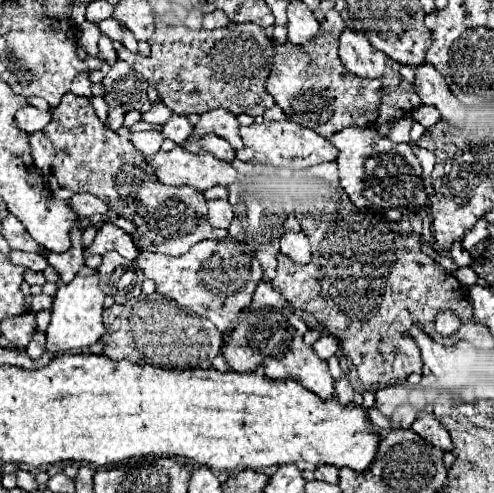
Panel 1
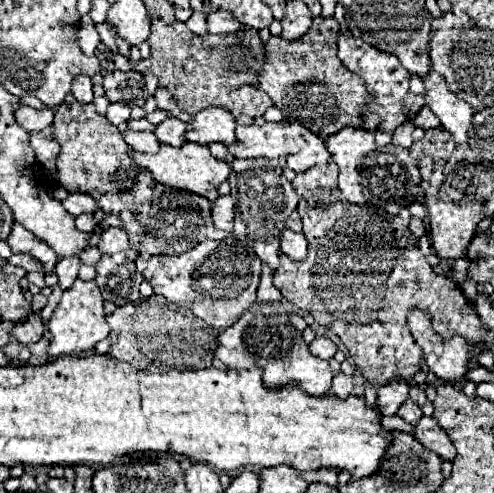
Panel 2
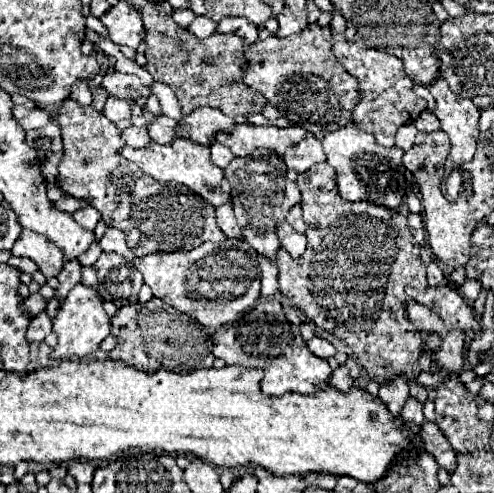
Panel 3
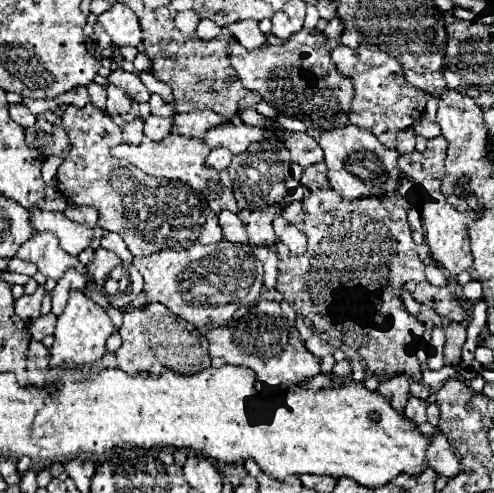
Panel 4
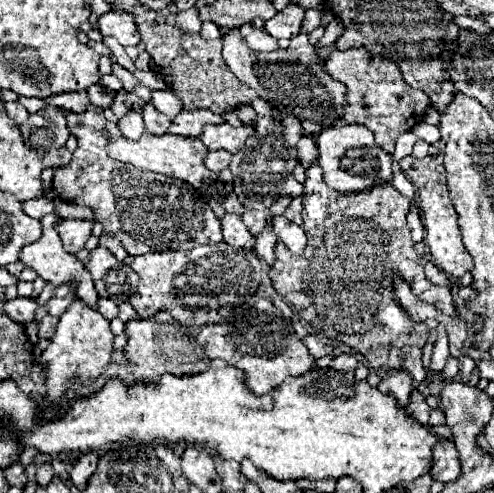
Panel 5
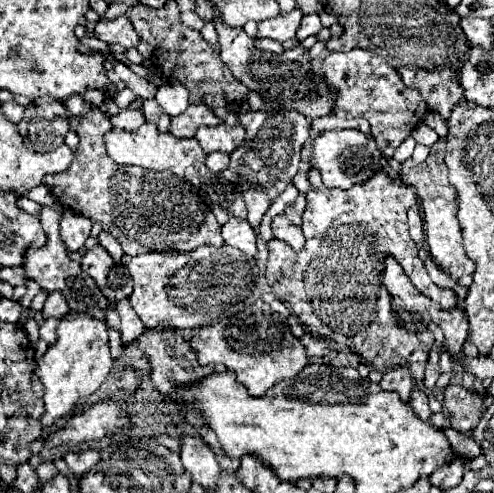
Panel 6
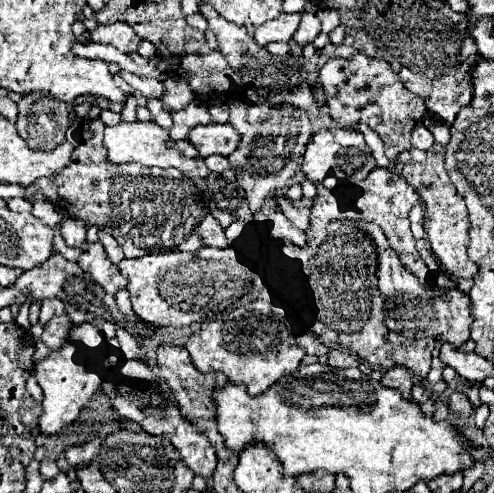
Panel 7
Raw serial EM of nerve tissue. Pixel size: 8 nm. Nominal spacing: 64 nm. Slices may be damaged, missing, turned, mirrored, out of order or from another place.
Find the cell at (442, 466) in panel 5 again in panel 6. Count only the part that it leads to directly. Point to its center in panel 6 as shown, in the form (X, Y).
(447, 477)

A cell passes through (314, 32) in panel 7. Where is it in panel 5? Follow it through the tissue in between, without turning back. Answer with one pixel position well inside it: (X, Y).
(313, 19)

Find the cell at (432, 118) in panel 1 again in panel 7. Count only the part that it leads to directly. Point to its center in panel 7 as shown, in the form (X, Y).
(422, 139)

